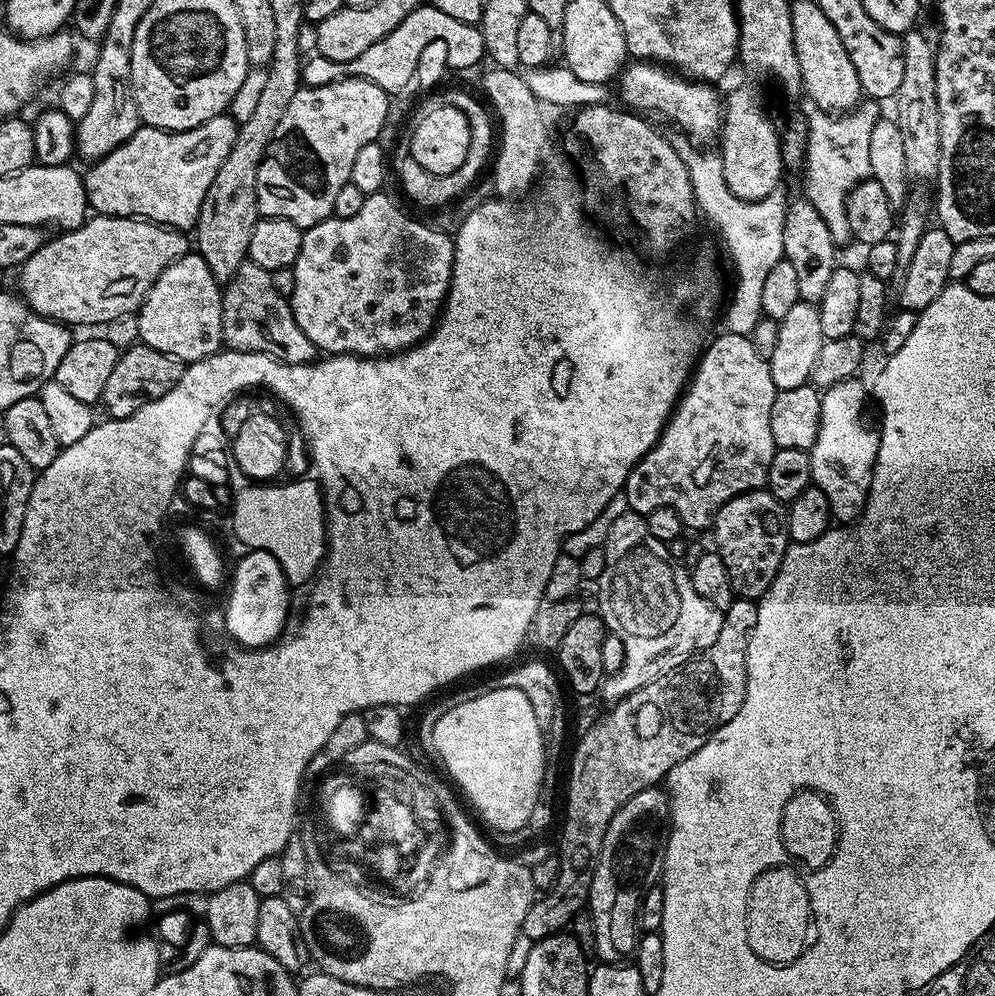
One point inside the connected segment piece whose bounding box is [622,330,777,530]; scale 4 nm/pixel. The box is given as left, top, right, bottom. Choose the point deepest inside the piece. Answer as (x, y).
(717, 444)

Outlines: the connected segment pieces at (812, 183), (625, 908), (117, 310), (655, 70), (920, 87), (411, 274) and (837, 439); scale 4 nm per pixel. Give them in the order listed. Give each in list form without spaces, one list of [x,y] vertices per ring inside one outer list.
[[[864,98],[851,112],[829,114],[816,110],[813,111],[813,116],[807,117],[806,120],[808,144],[804,148],[804,159],[802,161],[802,167],[804,167],[804,192],[802,192],[802,196],[803,199],[808,200],[814,206],[814,210],[818,210],[822,222],[826,222],[830,234],[836,239],[837,245],[840,246],[844,246],[844,243],[849,243],[852,240],[850,226],[846,222],[848,191],[854,185],[861,184],[864,180],[869,179],[872,174],[870,170],[870,133],[874,130],[877,120],[881,119],[880,108],[881,105],[877,101]]]
[[[653,786],[642,790],[638,794],[634,794],[626,801],[618,810],[618,814],[614,814],[614,818],[610,822],[610,826],[606,826],[606,834],[602,838],[602,850],[598,854],[595,865],[590,873],[592,885],[588,891],[587,911],[590,913],[594,922],[594,934],[596,935],[596,956],[605,964],[619,964],[627,961],[629,958],[635,957],[636,947],[640,945],[640,907],[642,906],[642,898],[650,889],[657,887],[658,881],[661,879],[664,870],[664,855],[666,854],[666,846],[668,845],[668,834],[672,831],[672,805],[668,798],[668,793],[663,787]]]
[[[93,215],[82,226],[61,231],[60,236],[45,239],[44,245],[18,269],[20,275],[19,295],[24,303],[47,320],[55,320],[65,326],[72,324],[108,324],[139,313],[140,305],[154,286],[158,274],[166,270],[178,258],[190,250],[190,240],[178,228],[166,228],[141,220],[135,216]]]
[[[632,62],[625,67],[618,77],[620,84],[620,96],[625,100],[623,103],[629,109],[640,114],[657,112],[664,120],[673,120],[682,131],[688,136],[693,136],[700,144],[708,144],[717,139],[720,135],[720,125],[722,123],[722,96],[715,92],[713,85],[699,80],[689,80],[667,67],[653,64],[651,62]]]
[[[920,30],[903,33],[902,86],[894,97],[894,119],[900,127],[902,146],[906,150],[906,170],[909,181],[935,181],[940,157],[940,127],[938,126],[938,98],[936,97],[936,49]]]
[[[388,194],[365,196],[362,202],[362,210],[351,218],[329,218],[321,224],[315,224],[307,229],[302,238],[302,250],[298,250],[298,258],[294,265],[294,290],[290,297],[292,313],[302,326],[302,334],[314,342],[317,350],[333,356],[387,356],[393,352],[403,352],[406,348],[412,348],[426,339],[436,327],[444,300],[448,296],[448,287],[452,281],[452,267],[454,266],[454,250],[456,249],[453,237],[442,234],[438,230],[430,230],[430,226],[423,224],[415,215],[407,216]]]
[[[860,378],[843,380],[834,386],[823,389],[820,398],[820,425],[818,436],[814,446],[808,452],[810,458],[810,470],[812,471],[812,484],[826,494],[826,502],[832,507],[832,519],[841,525],[847,526],[857,520],[864,512],[864,504],[868,501],[874,466],[878,458],[878,446],[880,445],[879,431],[870,432],[860,424],[860,414],[864,408],[864,399],[870,396],[870,392],[864,389]]]

